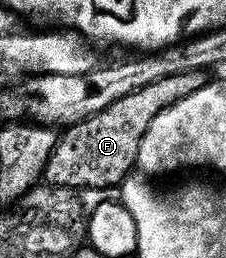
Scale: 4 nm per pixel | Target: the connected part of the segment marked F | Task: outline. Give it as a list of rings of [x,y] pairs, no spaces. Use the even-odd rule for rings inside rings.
[[[202,69],[167,74],[167,78],[150,82],[148,86],[143,86],[143,90],[131,90],[131,94],[119,98],[119,102],[111,102],[111,106],[99,110],[93,116],[68,125],[58,135],[51,158],[47,158],[44,183],[74,190],[118,187],[128,177],[125,175],[134,171],[139,142],[143,134],[147,134],[147,126],[151,126],[155,114],[187,98],[187,94],[195,94],[195,90],[199,90],[205,83],[207,76]]]

